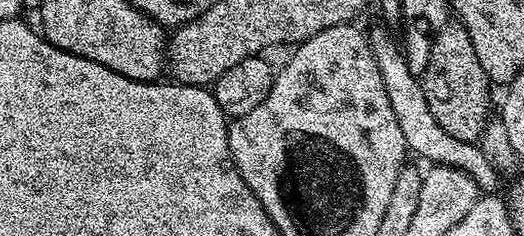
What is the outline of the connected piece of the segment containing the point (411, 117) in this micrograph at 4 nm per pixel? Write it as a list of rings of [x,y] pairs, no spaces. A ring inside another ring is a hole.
[[[387,27],[376,28],[367,33],[368,44],[374,54],[374,62],[378,62],[378,74],[382,74],[382,82],[386,90],[386,98],[390,98],[390,106],[394,109],[394,118],[398,118],[398,126],[402,129],[405,149],[424,160],[429,165],[452,167],[454,170],[466,173],[484,194],[497,191],[502,172],[495,168],[494,162],[480,149],[479,143],[454,138],[454,134],[446,134],[442,126],[430,114],[430,102],[426,102],[426,94],[421,77],[410,70],[401,45],[387,32]]]

